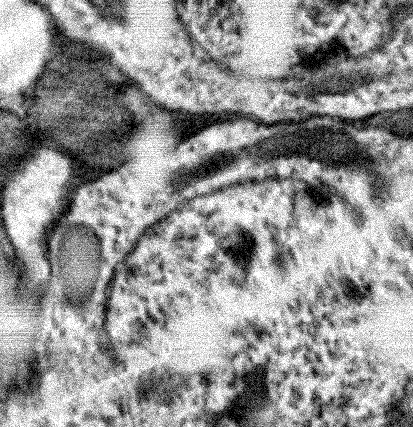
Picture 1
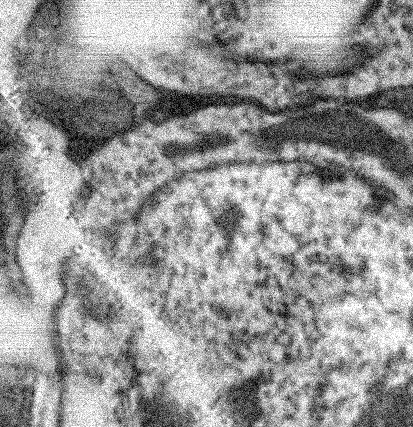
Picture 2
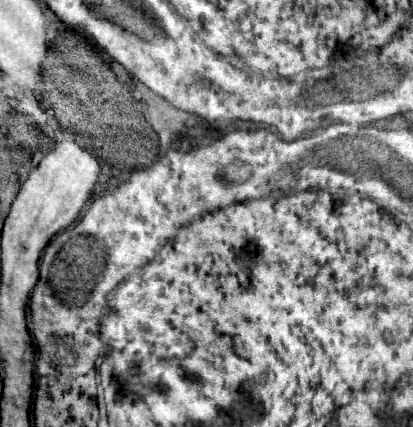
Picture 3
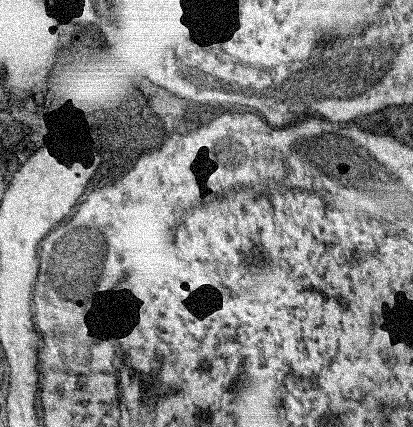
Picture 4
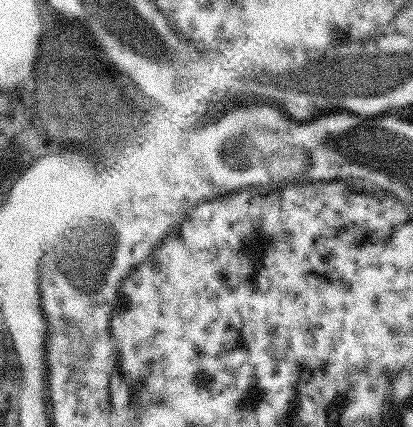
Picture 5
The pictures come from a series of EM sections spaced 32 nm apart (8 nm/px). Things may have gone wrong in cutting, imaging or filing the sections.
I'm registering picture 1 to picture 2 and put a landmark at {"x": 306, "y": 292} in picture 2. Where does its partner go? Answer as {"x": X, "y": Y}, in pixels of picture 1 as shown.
{"x": 329, "y": 314}

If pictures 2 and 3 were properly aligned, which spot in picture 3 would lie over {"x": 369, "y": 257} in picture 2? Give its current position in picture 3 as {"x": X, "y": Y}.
{"x": 378, "y": 268}

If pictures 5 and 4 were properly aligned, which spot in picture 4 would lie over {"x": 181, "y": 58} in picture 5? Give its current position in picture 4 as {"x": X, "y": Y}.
{"x": 183, "y": 48}

